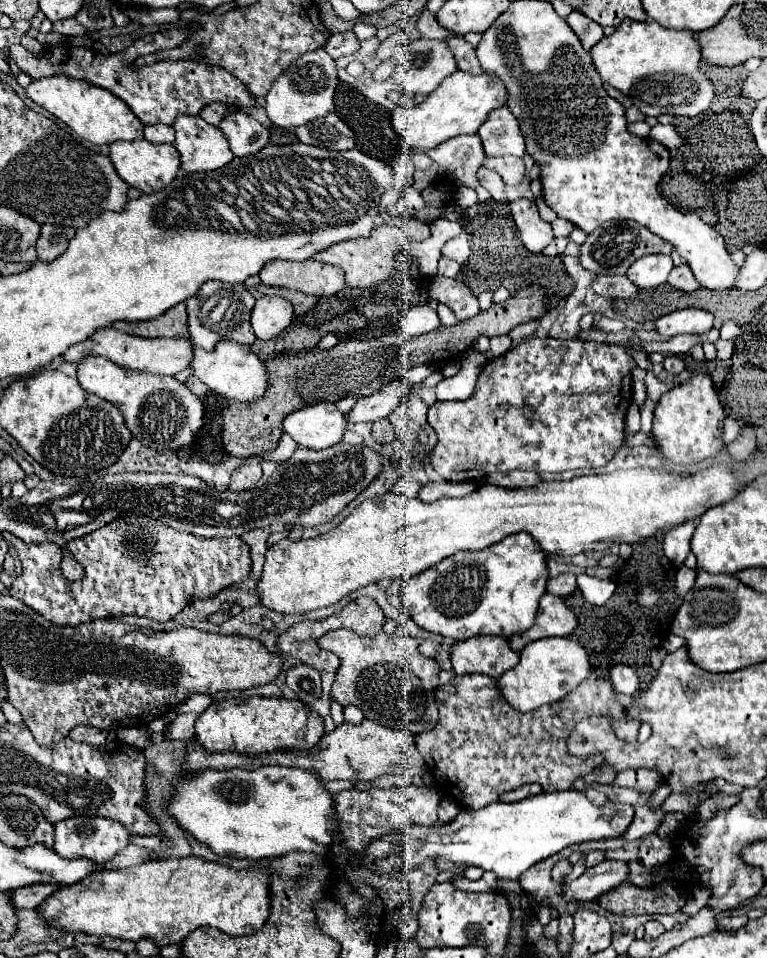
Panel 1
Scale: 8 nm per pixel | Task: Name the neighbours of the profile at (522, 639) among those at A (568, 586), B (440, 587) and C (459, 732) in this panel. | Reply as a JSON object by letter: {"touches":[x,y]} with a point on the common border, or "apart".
{"A":{"touches":[554,594]},"B":{"touches":[534,620]},"C":"apart"}

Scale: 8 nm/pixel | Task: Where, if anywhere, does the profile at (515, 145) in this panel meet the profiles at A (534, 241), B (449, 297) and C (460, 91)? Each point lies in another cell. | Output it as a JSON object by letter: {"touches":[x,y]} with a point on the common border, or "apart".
{"A":"apart","B":"apart","C":{"touches":[487,115]}}

